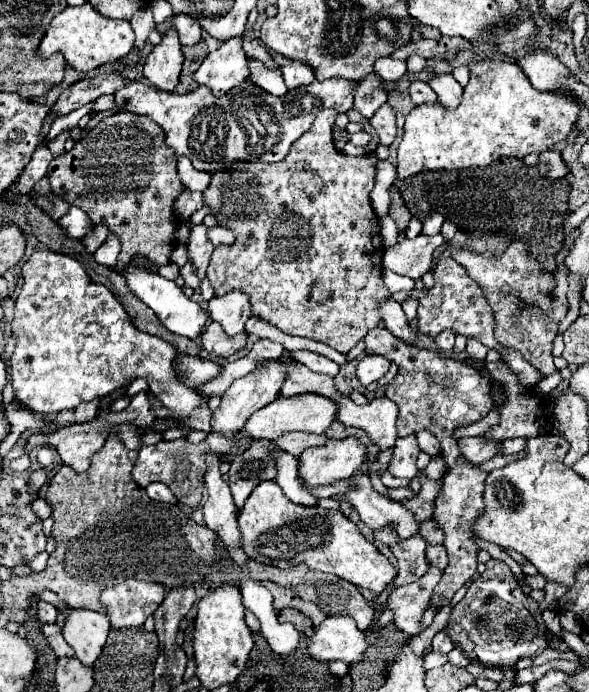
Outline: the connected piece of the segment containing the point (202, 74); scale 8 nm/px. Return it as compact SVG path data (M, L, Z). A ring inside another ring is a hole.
M242 37L224 41L202 61L202 65L192 77L198 85L210 87L216 97L222 97L232 87L246 81L248 61L246 53L242 51Z

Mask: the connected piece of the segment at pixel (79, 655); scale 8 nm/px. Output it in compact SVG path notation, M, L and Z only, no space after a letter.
M72 609L64 625L64 639L76 651L76 659L82 665L92 667L102 653L108 631L110 621L106 615L86 609Z

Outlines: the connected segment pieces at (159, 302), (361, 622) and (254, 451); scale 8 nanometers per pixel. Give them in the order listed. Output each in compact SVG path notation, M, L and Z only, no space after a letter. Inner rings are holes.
M132 265L124 267L124 269L122 269L122 275L126 277L126 281L128 281L130 289L134 291L134 295L136 295L140 301L144 301L144 303L156 313L156 317L160 319L160 323L162 323L168 331L172 331L172 333L176 333L176 335L180 335L180 337L186 337L186 339L196 339L198 335L204 333L206 321L208 321L208 313L206 313L196 301L188 299L188 297L182 293L182 289L180 289L174 281L168 281L168 279L160 277L158 273L150 273L150 271L146 271L146 269L132 267Z
M248 559L248 569L250 569L250 577L254 581L274 581L282 587L288 587L288 589L296 591L298 597L302 597L304 601L316 603L326 615L350 615L350 617L354 617L358 629L362 629L362 631L366 631L374 621L374 609L360 595L358 587L354 587L352 583L348 583L348 581L336 577L336 575L326 575L326 573L320 573L320 571L312 571L306 565L294 565L294 567L288 567L288 569L278 569L278 567L272 567L272 565L258 563L254 559Z
M254 441L242 455L238 455L232 461L228 477L230 477L232 497L234 497L234 503L238 509L244 507L252 489L260 481L270 481L270 479L274 481L276 479L274 451L282 451L282 449L276 443L270 443L266 447L264 443Z

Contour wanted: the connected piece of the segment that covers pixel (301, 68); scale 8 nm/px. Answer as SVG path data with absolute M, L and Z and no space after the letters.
M290 61L288 65L282 67L284 73L284 81L288 89L296 89L300 85L310 85L314 81L314 73L306 63L300 61Z

